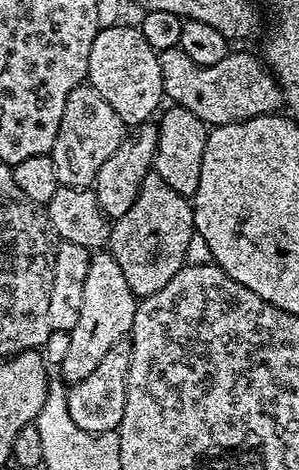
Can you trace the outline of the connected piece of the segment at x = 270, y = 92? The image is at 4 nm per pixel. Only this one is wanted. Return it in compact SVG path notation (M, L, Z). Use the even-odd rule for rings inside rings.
M178 46L159 51L158 60L160 61L163 96L173 106L188 109L188 113L196 113L196 117L200 117L200 121L211 128L239 123L261 115L275 114L283 106L282 90L278 88L278 83L274 80L274 75L270 72L269 67L257 54L254 55L234 49L224 57L224 61L216 61L216 65L196 65L196 61L192 61L192 57L188 57L188 53L184 53Z

